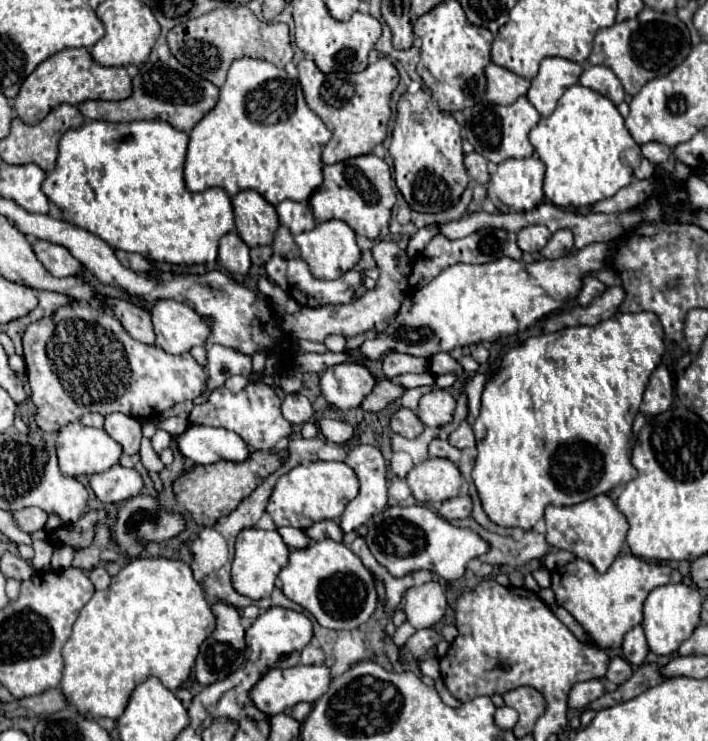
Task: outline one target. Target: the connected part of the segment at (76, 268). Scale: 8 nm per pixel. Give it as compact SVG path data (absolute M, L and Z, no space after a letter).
M38 240L34 242L34 252L40 258L40 262L48 268L48 272L56 278L78 276L82 270L82 264L68 252L68 248L60 244Z

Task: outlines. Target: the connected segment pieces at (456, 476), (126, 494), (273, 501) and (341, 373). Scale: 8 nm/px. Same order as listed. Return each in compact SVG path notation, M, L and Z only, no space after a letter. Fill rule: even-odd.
M428 458L410 470L406 482L418 502L440 504L460 494L462 476L450 460Z
M120 464L112 466L106 472L92 474L88 480L94 496L104 504L124 502L132 496L138 496L142 488L140 474L132 468L122 468Z
M312 462L300 464L278 478L274 492L270 496L268 512L274 518L276 526L294 526L308 528L320 520L340 518L344 506L358 494L358 478L346 462Z
M354 362L336 364L320 376L320 388L324 398L340 410L358 408L374 386L376 380L370 370Z

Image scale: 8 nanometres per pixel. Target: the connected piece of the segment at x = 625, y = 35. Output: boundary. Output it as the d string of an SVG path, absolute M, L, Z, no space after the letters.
M644 8L634 20L624 20L620 24L600 30L594 38L588 64L608 66L620 78L624 90L634 96L648 80L666 76L672 68L676 68L688 56L688 52L690 32L686 24L676 14Z

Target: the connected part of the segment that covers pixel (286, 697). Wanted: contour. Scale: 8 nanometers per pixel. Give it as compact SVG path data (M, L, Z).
M292 666L292 668L272 668L260 676L260 680L252 686L252 692L248 694L250 700L268 716L276 716L280 712L290 710L298 702L316 702L330 684L330 670L322 666Z

